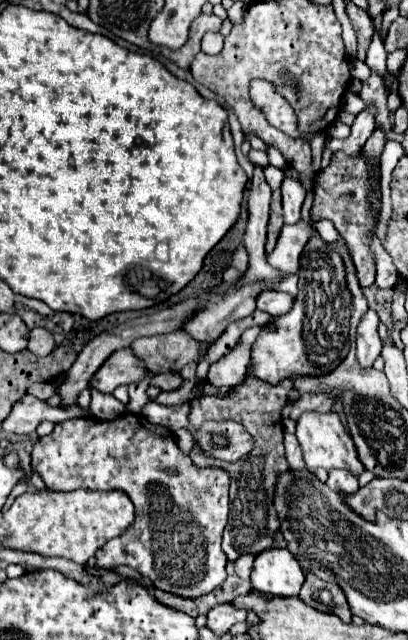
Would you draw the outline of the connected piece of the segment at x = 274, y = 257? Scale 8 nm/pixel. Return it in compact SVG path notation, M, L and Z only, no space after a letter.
M300 220L292 226L284 226L276 242L276 248L266 256L268 264L280 272L296 274L300 254L312 236L312 230L314 228L308 220Z

